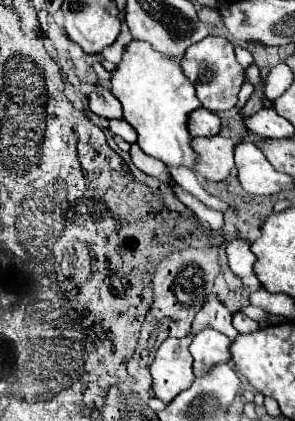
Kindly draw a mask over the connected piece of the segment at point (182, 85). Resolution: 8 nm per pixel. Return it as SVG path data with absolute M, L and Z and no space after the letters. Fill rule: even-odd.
M132 39L122 53L122 61L116 65L110 77L110 91L122 103L124 121L128 121L138 133L138 145L144 153L164 161L166 165L194 167L196 153L190 147L190 135L186 129L188 115L200 107L194 85L184 77L180 63L174 57L166 57L152 49L150 43Z

